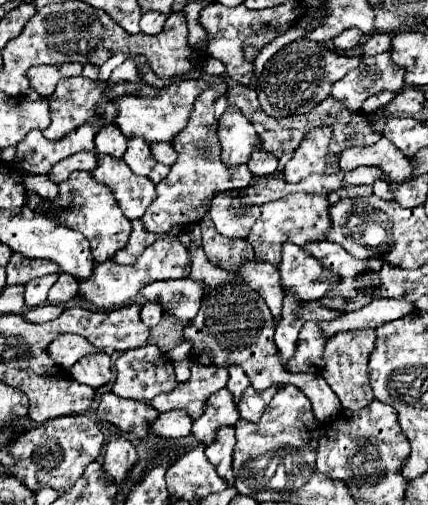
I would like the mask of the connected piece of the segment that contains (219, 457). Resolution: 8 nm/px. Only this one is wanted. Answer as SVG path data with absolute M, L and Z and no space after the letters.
M225 425L217 431L215 441L205 449L207 451L207 459L215 465L217 473L229 481L229 485L233 485L233 465L231 465L231 455L233 455L233 447L235 447L235 427Z

